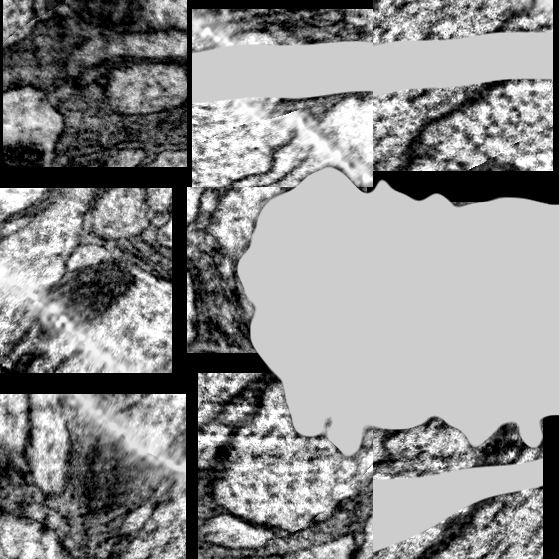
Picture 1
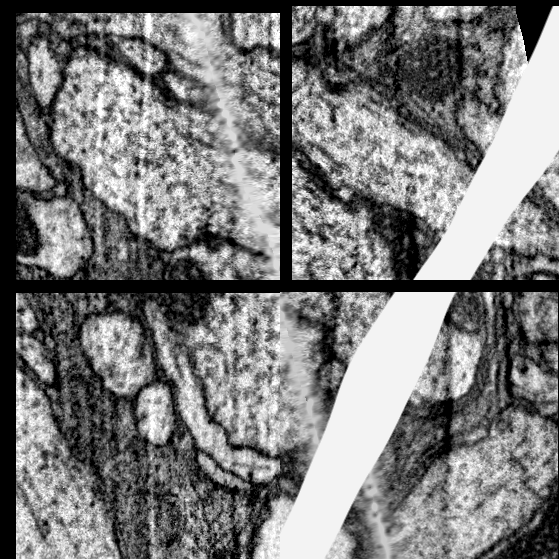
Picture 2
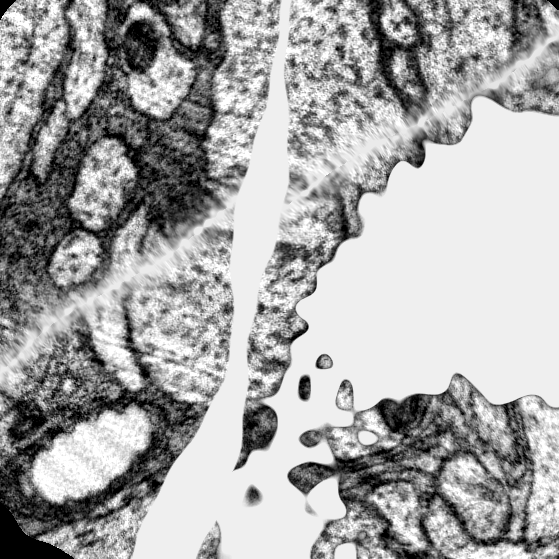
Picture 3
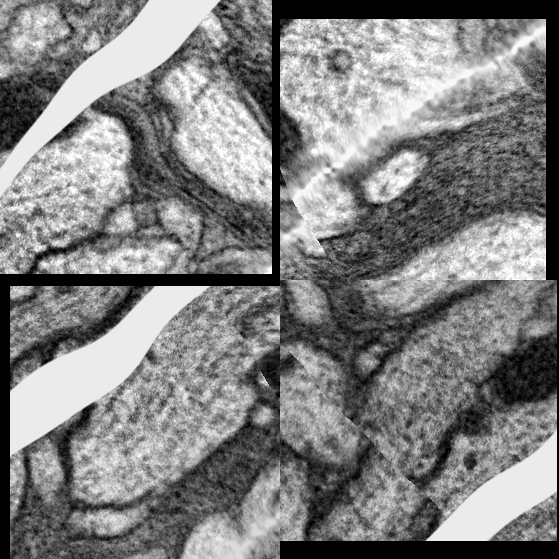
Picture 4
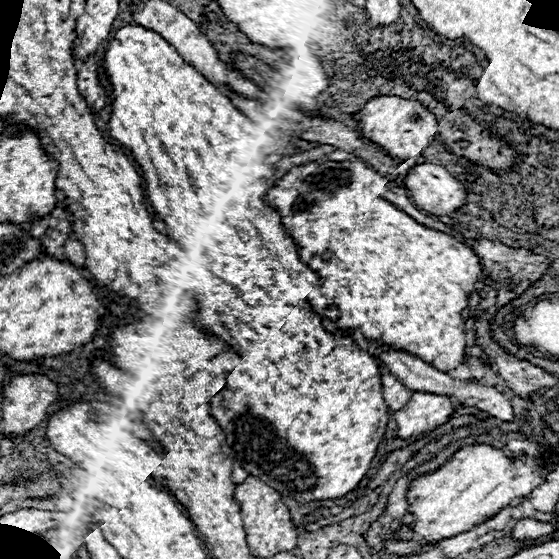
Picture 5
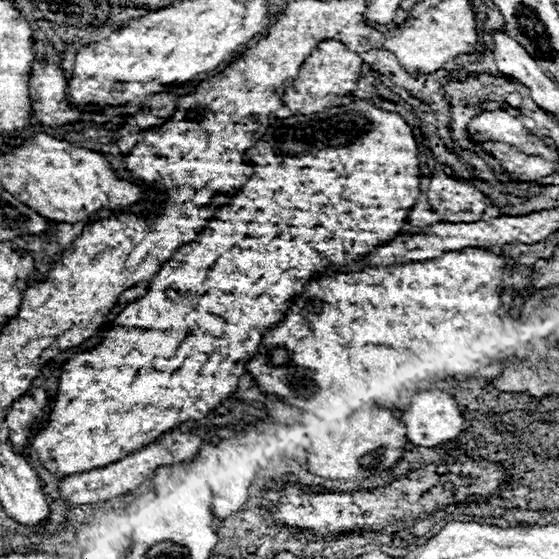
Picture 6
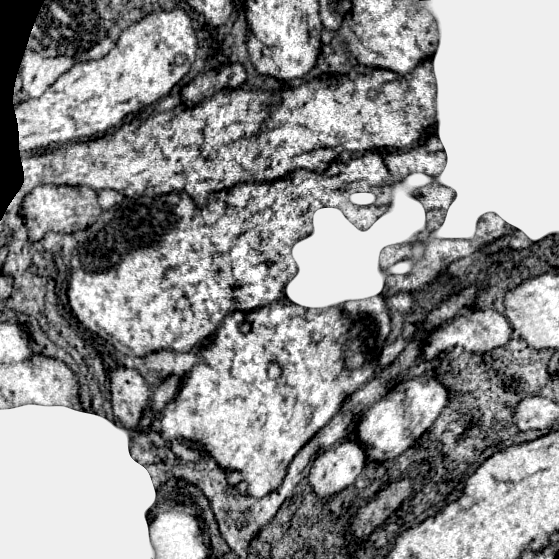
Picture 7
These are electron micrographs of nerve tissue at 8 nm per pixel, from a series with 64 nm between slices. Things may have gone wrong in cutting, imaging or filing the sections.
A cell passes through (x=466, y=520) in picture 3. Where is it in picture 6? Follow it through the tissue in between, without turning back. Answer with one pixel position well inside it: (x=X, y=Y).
(x=331, y=71)

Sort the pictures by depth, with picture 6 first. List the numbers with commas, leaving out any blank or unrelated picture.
6, 5, 7, 4, 1, 2, 3

